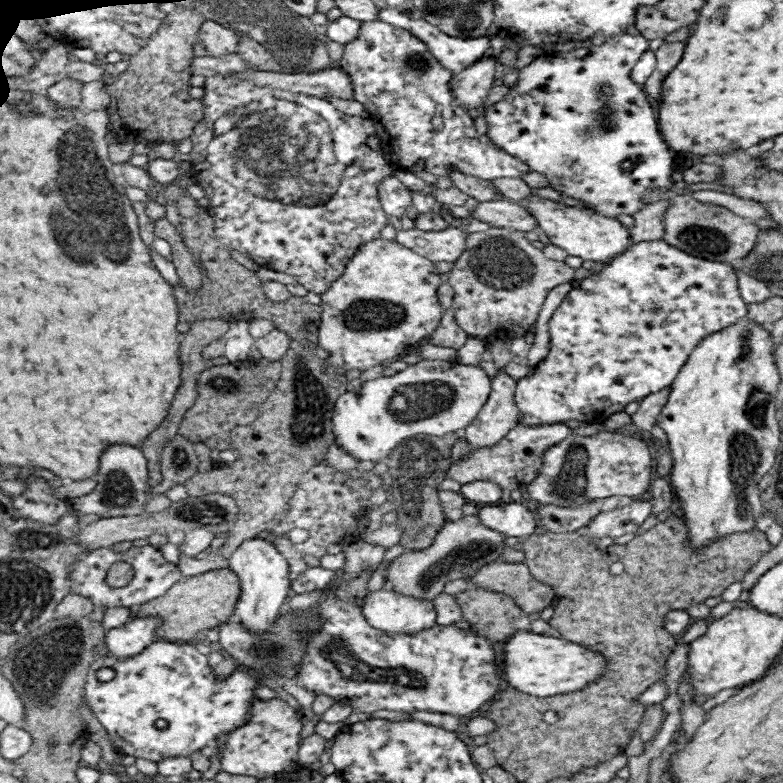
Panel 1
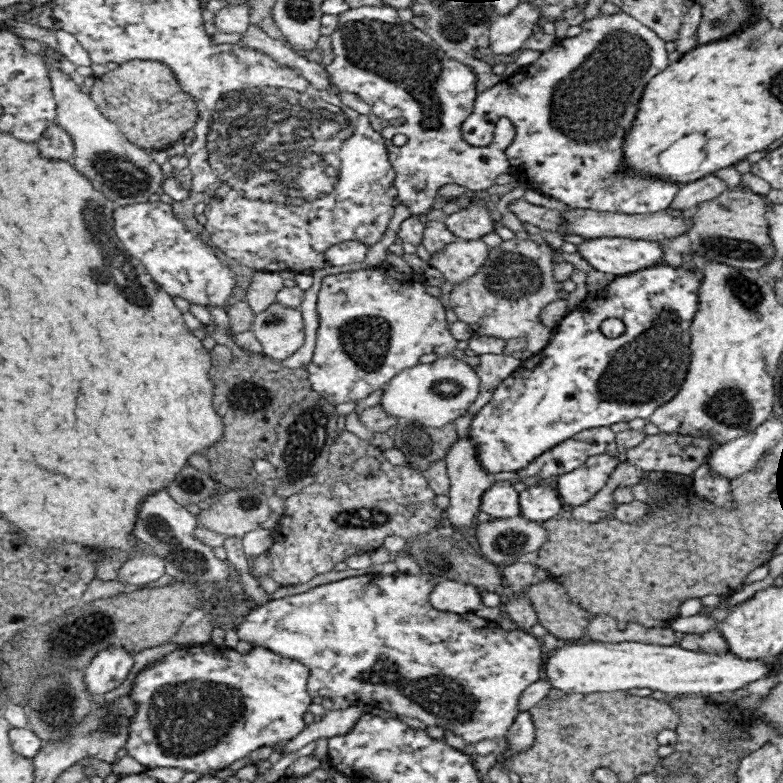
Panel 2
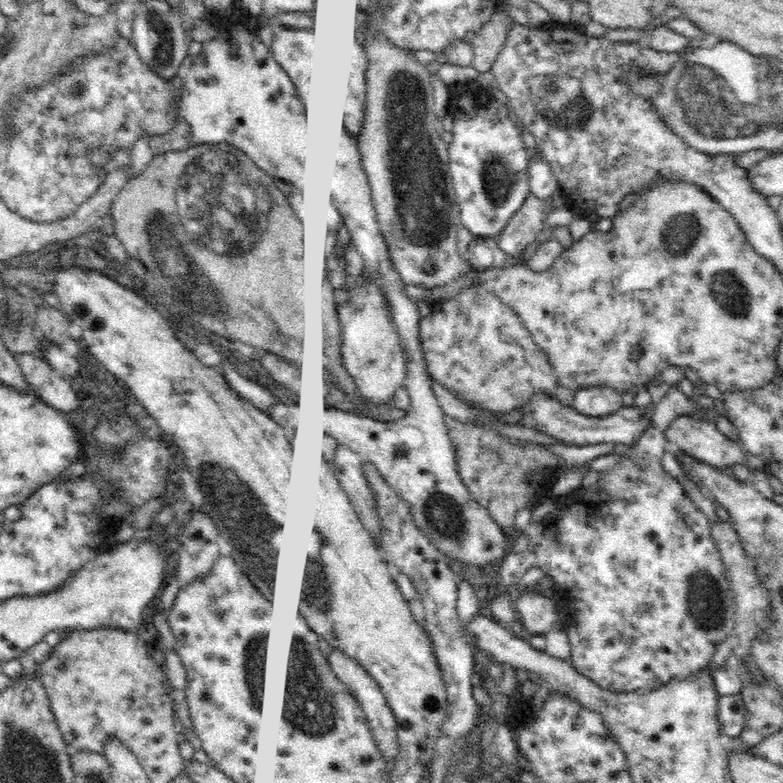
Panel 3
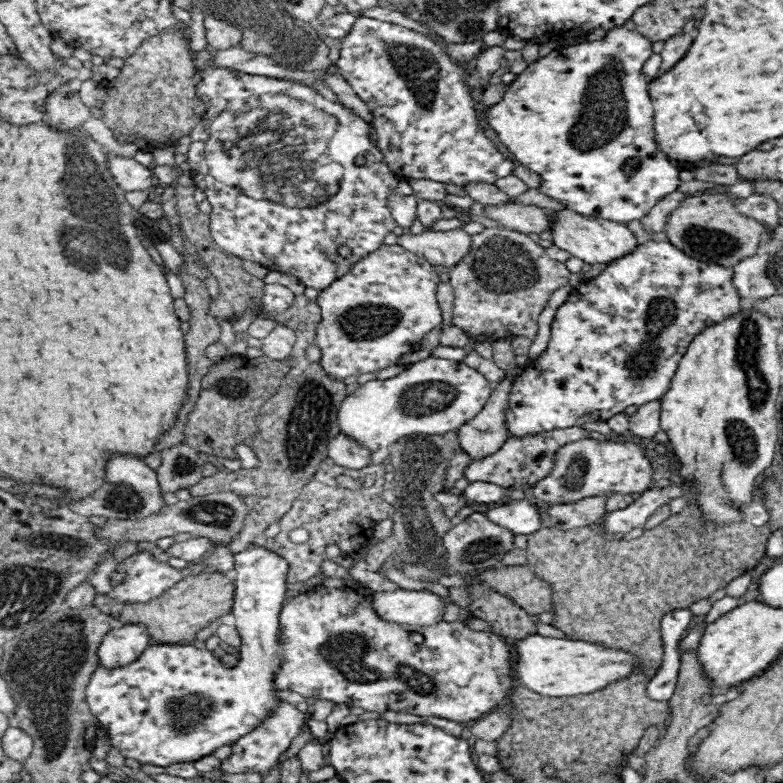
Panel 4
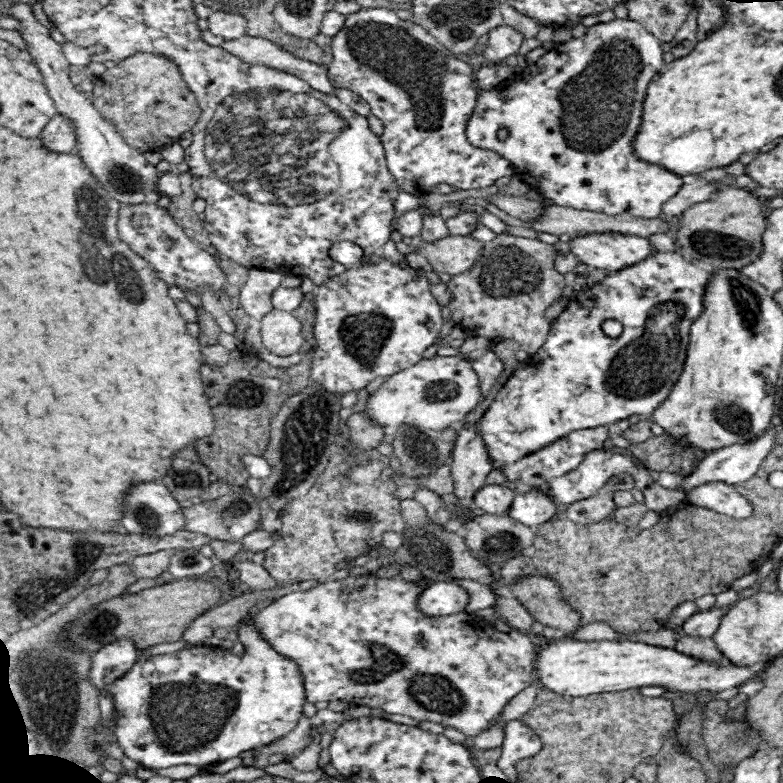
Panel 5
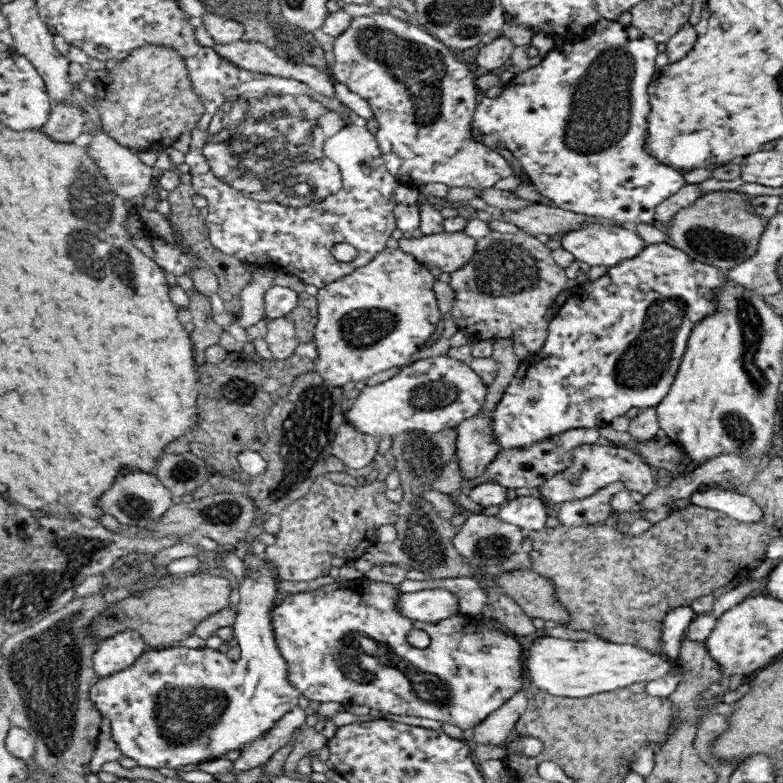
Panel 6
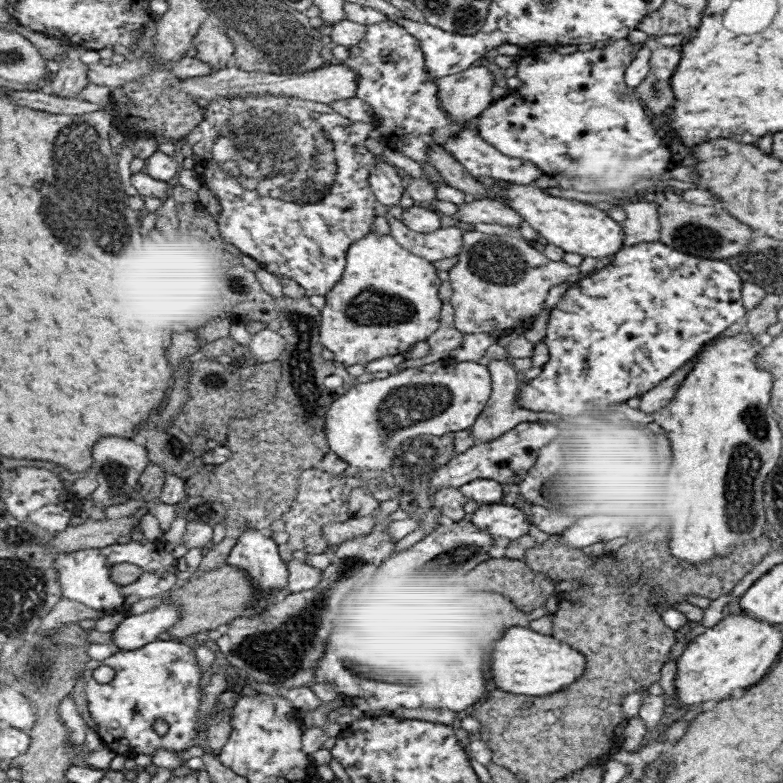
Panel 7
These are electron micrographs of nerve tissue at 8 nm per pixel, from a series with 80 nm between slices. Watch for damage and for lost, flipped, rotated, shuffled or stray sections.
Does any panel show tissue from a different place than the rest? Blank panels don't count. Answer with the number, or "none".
3

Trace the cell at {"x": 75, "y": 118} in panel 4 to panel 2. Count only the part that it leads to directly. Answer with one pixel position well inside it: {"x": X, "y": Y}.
{"x": 56, "y": 143}

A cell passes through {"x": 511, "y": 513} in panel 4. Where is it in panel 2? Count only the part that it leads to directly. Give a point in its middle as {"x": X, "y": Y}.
{"x": 539, "y": 503}

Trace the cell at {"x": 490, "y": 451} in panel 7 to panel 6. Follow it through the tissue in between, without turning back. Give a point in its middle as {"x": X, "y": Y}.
{"x": 525, "y": 468}

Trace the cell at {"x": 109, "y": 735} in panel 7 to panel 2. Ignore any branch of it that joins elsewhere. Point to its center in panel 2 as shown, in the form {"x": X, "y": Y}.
{"x": 200, "y": 709}

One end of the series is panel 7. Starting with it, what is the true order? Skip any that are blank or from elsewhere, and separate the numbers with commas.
7, 1, 4, 6, 5, 2

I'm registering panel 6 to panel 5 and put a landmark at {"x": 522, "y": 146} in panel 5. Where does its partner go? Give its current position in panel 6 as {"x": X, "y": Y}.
{"x": 522, "y": 146}

